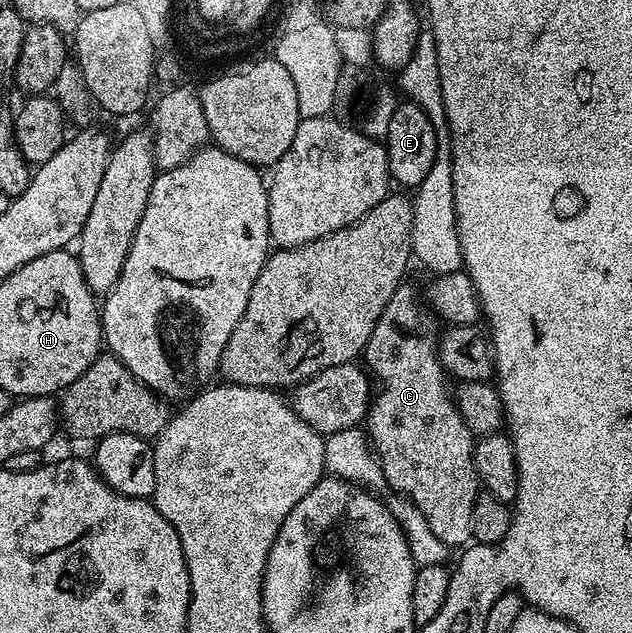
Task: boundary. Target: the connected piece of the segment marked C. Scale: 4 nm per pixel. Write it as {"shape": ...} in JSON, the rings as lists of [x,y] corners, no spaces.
{"shape":[[[409,282],[391,294],[391,302],[383,310],[375,330],[363,353],[363,364],[370,377],[382,380],[385,385],[372,397],[367,415],[367,435],[371,447],[381,464],[381,473],[385,475],[385,484],[393,487],[394,493],[406,496],[427,518],[431,531],[446,546],[461,544],[465,546],[473,540],[471,530],[471,510],[479,495],[479,485],[473,465],[473,446],[475,435],[457,409],[451,388],[445,385],[447,373],[437,354],[439,343],[439,320],[436,315],[417,297]]]}

